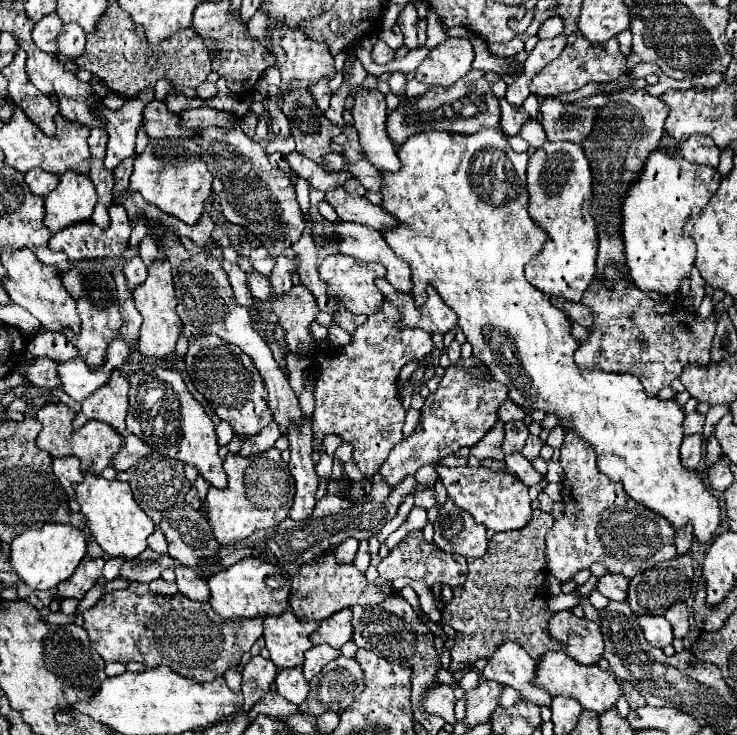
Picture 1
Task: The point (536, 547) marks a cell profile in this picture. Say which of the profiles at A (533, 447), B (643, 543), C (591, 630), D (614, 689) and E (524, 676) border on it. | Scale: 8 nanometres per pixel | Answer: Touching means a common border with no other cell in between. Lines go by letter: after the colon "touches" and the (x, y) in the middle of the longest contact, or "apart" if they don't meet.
A: apart
B: touches (545, 546)
C: touches (552, 635)
D: touches (548, 651)
E: touches (518, 646)

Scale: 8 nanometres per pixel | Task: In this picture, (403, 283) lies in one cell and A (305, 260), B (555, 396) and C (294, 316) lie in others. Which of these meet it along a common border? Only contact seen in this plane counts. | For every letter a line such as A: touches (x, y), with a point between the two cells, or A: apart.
A: touches (313, 241)
B: touches (400, 258)
C: apart

